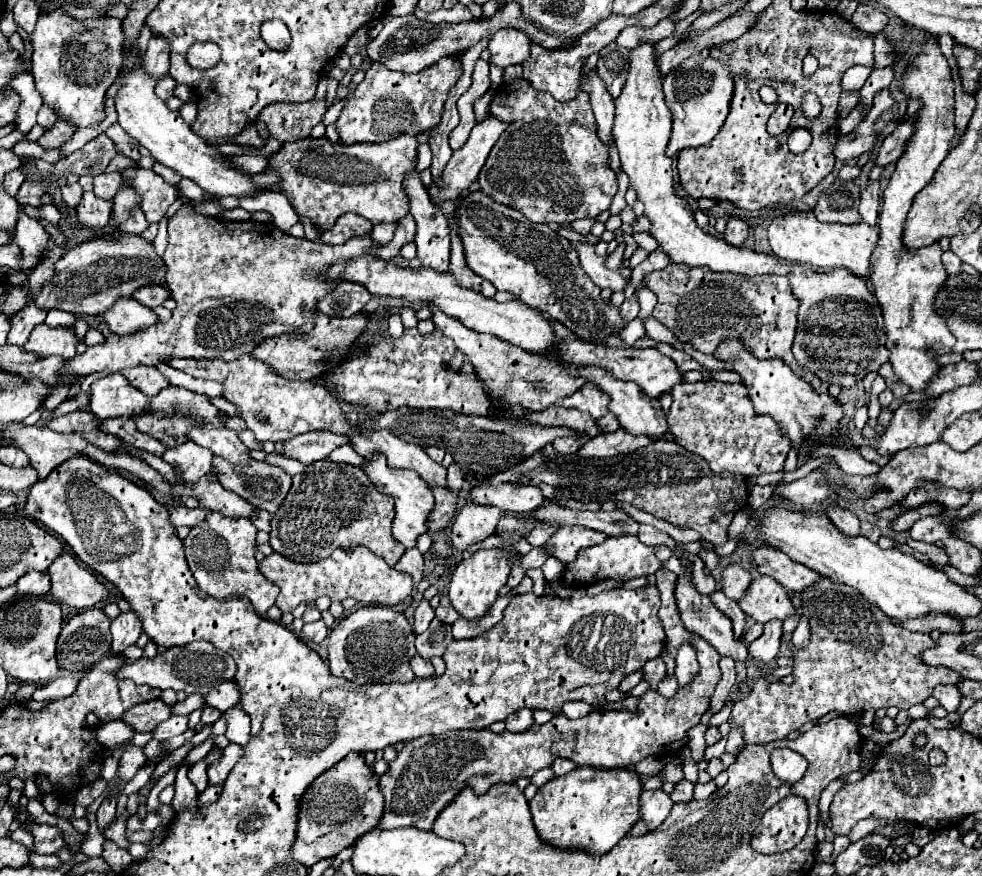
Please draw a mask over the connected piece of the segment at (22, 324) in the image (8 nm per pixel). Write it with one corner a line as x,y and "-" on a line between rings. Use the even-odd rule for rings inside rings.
30,301
20,313
16,313
16,315
12,317
12,331
8,333
8,345
18,345
18,347
22,347
22,345
28,341
30,331
32,331
38,323
42,323
44,319
46,319
46,311
38,309
38,307
34,305
34,301

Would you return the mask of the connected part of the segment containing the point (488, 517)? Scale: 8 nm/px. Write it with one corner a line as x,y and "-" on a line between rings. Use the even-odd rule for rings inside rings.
466,503
462,509
458,509
452,521
454,549
464,551
468,545
490,537
496,531
500,517
502,517
502,511
492,505

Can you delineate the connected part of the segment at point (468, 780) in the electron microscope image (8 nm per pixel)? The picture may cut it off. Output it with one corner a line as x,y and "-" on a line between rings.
660,567
656,571
656,587
660,589
660,595
662,595
660,621
664,625
668,645
682,645
682,641
686,643
688,639
696,645
700,671
694,677
694,681
690,681
688,685
678,685
678,691
670,699
662,697
658,691
648,689
640,697
634,711
628,711
628,709
612,709
612,711
606,711
606,713
596,713
594,711
594,713
590,713
582,719
576,719
576,721
572,721
564,715
556,715
548,723
532,725
532,729
528,729
524,733
510,733
510,731
492,733
490,729
480,729
480,731
452,731
452,733
444,733
444,735
424,735
424,737
418,737
414,741
408,741
398,751
398,755
390,763
388,771
384,775
380,775
380,789
384,793
386,805
384,805
384,815
378,823
378,829
416,827
416,829
430,831
432,823
440,815
440,809
444,809
444,805
450,805
452,797
456,797
456,793
460,793
460,789
466,789
470,785
476,795
484,795
492,785
514,783
518,777
532,777
538,769
550,767
552,761
558,759
558,757
570,759
578,767
590,765
590,767
598,767
598,769
618,769
618,767
636,765
638,761
646,759
648,753
656,755
656,757
668,757
668,755
672,755
672,751
678,751
678,749
686,747
688,731
694,725
698,725
700,717
708,711
710,695
716,689
716,683
720,681
720,667
718,667
720,655
716,653
716,649
712,649
712,645
706,643
702,637
692,635
690,631
686,631
684,625
680,623
676,603
674,603
676,577
678,577
676,573
672,573
664,567

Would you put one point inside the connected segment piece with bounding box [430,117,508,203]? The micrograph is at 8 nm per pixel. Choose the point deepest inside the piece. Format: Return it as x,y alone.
465,165

